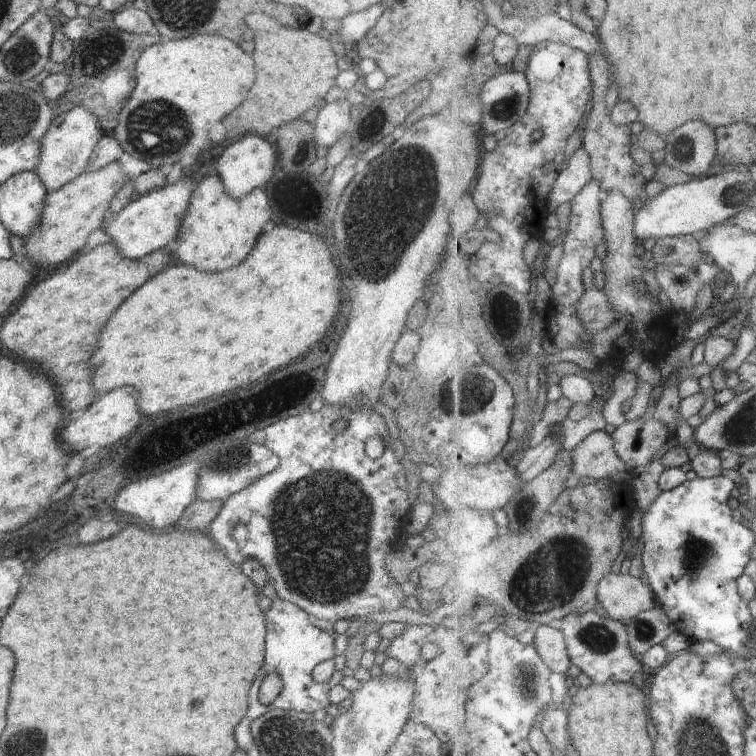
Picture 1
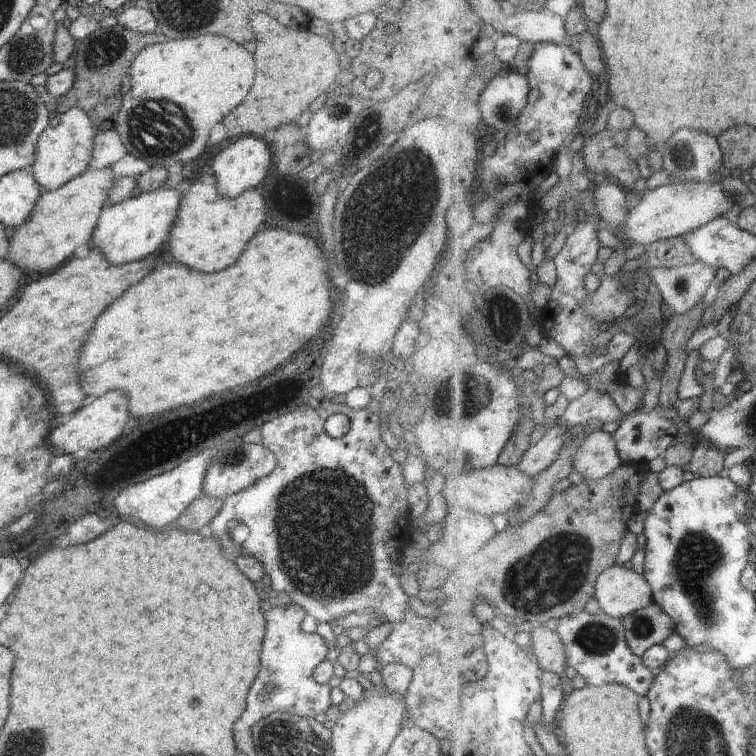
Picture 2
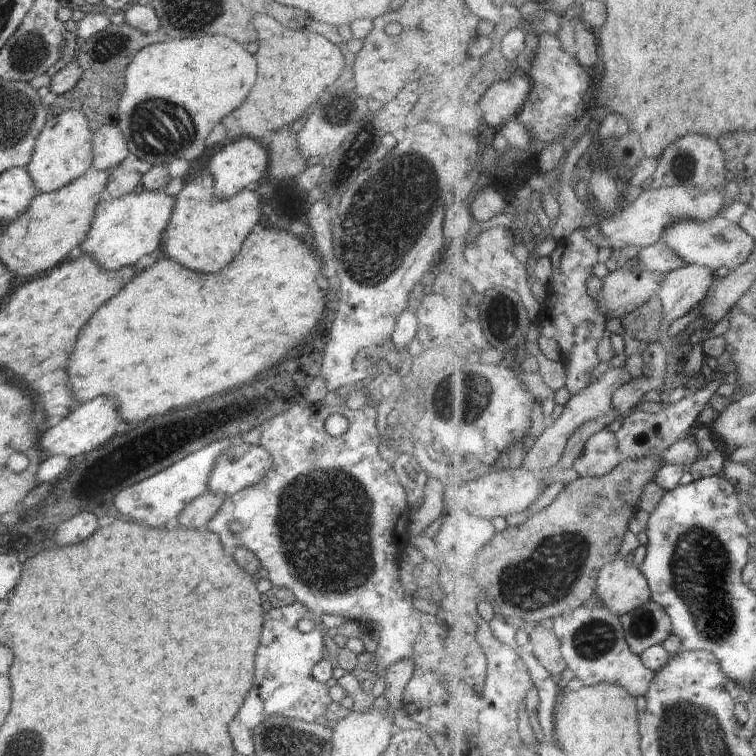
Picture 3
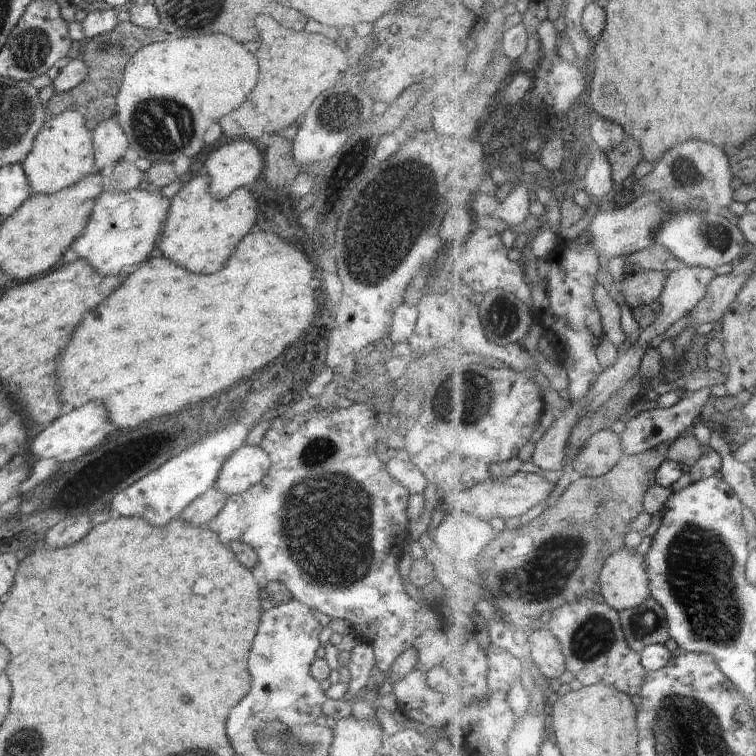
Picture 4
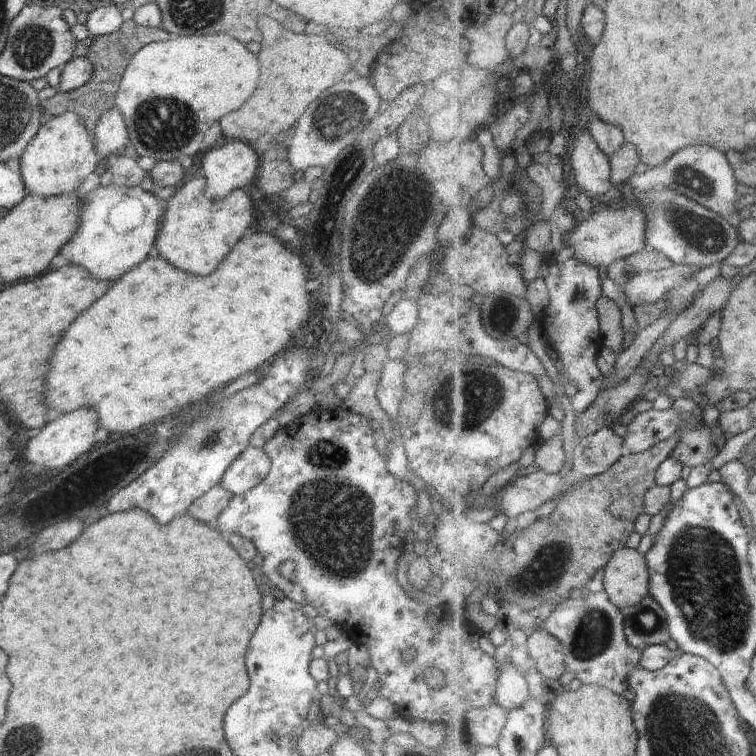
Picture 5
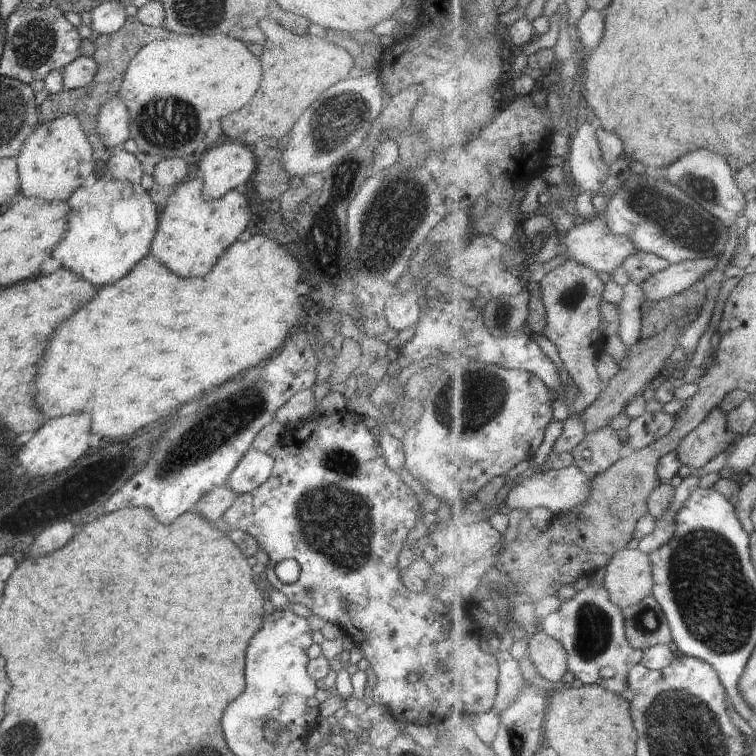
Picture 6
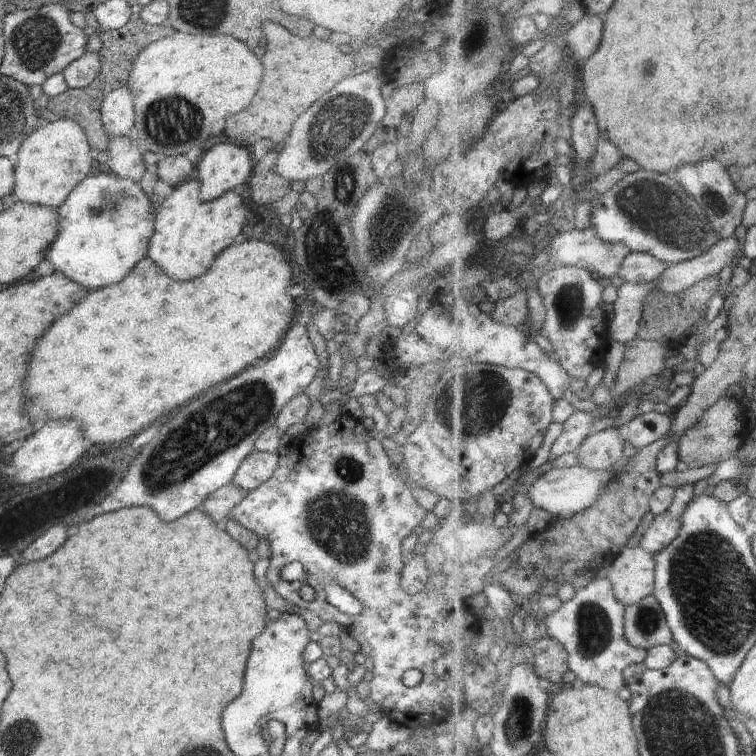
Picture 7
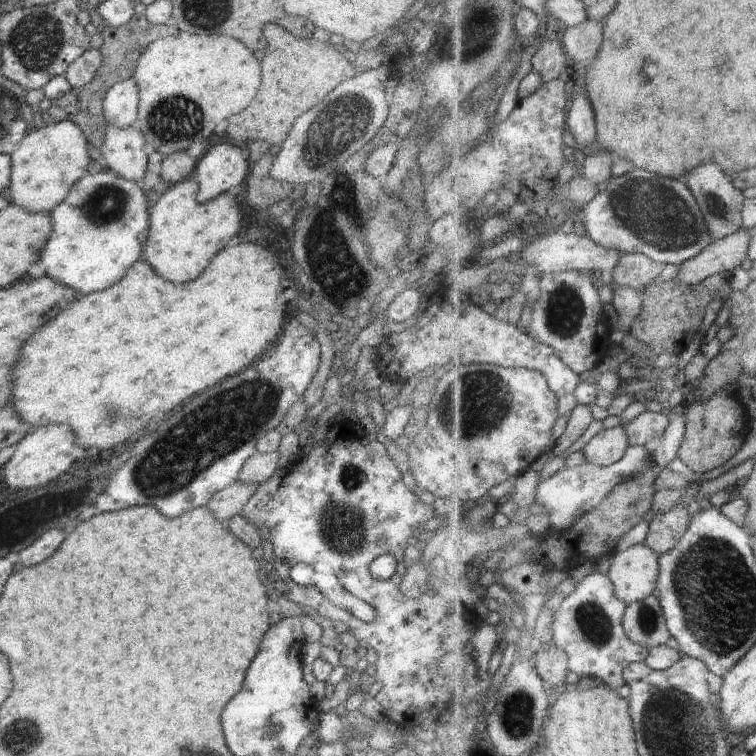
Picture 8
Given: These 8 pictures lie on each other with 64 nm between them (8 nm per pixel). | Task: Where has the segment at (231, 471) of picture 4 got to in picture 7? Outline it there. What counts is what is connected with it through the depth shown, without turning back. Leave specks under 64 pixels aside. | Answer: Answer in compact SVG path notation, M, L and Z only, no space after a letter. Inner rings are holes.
M255 451L242 462L232 483L250 492L267 482L274 475L277 466L277 453Z

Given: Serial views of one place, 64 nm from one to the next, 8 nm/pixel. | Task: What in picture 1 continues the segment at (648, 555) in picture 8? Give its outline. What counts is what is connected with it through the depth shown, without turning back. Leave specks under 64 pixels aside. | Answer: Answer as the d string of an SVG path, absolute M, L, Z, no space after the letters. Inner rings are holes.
M610 573L599 585L598 594L600 609L624 623L660 606L653 586L630 574Z

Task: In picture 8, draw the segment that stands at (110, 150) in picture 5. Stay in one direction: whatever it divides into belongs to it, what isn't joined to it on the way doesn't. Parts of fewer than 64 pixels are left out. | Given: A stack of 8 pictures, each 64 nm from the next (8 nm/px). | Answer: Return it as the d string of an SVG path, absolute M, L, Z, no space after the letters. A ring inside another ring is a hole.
M134 76L112 86L103 101L105 121L116 127L135 126L139 112L139 87Z

